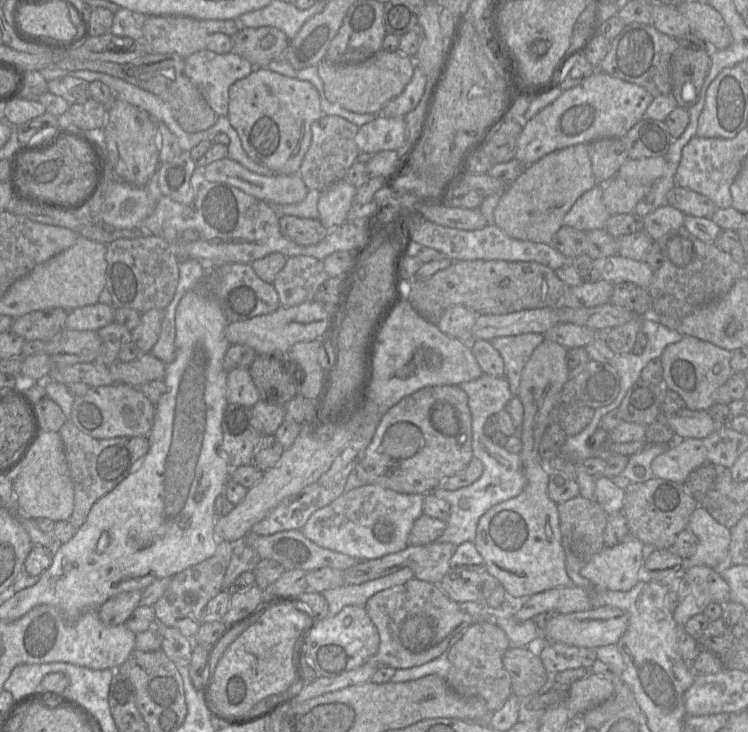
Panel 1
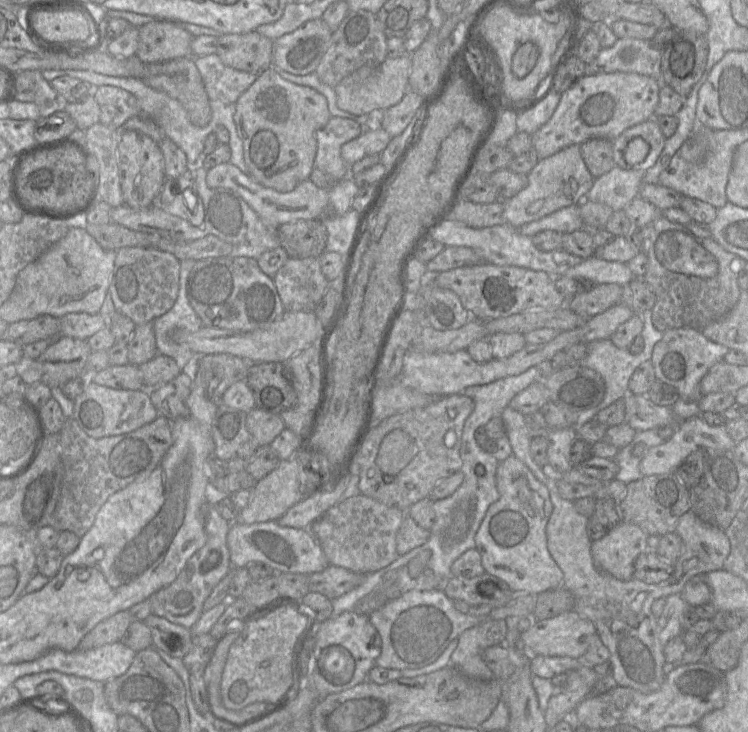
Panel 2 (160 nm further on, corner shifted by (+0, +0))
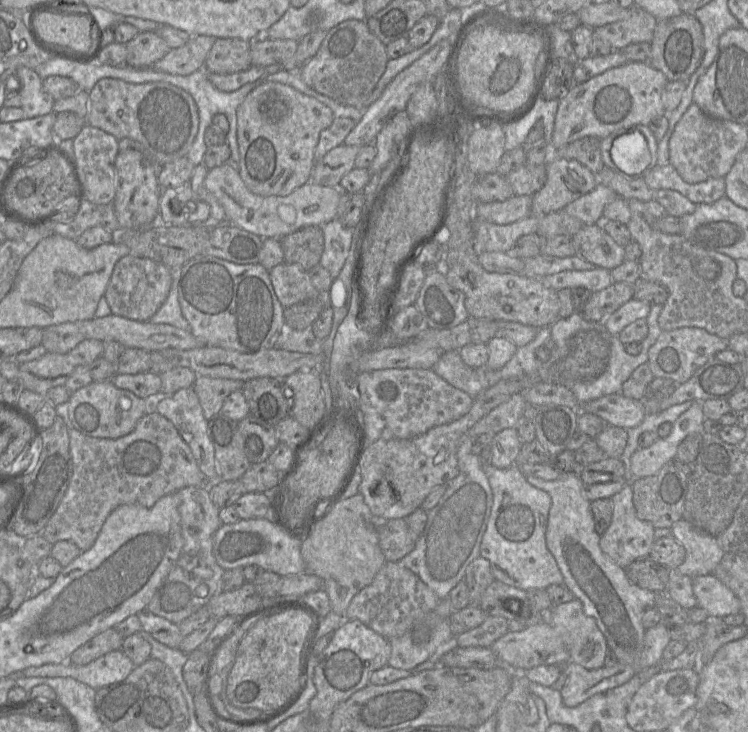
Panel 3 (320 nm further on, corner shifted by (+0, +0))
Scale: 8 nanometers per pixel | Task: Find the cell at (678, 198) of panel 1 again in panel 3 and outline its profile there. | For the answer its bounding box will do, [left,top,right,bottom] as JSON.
[597,167,654,202]

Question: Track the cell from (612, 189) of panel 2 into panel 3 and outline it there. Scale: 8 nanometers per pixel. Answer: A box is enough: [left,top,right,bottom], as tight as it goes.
[563,182,619,225]

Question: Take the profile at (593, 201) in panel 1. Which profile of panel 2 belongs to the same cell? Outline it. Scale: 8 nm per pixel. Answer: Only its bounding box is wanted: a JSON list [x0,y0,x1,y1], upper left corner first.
[518,204,584,237]

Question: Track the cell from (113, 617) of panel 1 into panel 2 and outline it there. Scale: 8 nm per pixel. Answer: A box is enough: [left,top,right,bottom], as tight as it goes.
[78,610,131,650]

